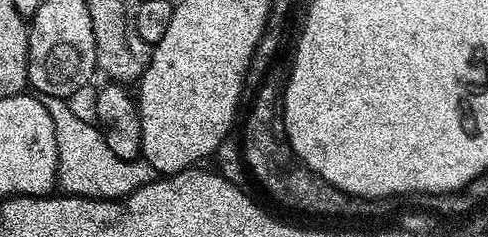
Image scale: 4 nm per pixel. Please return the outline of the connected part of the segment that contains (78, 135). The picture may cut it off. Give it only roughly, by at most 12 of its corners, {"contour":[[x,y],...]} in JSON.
{"contour":[[65,98],[45,100],[56,129],[57,186],[125,199],[152,164],[120,157]]}

